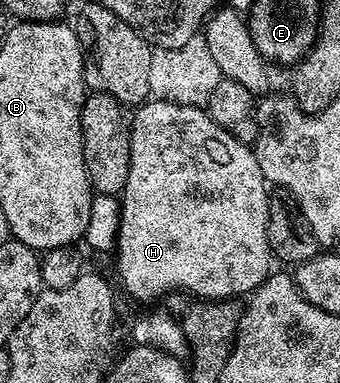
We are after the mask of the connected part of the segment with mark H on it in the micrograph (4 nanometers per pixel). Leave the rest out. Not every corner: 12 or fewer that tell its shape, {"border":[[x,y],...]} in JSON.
{"border":[[201,107],[129,125],[116,241],[134,300],[272,272],[253,147]]}

